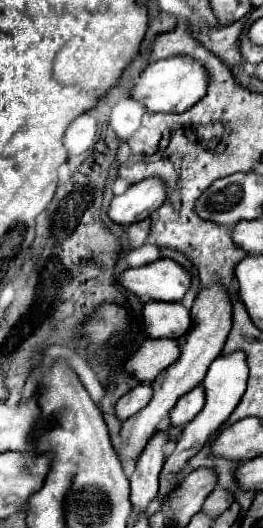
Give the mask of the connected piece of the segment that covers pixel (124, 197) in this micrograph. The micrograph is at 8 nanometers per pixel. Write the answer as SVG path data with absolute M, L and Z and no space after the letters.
M145 178L133 184L125 194L115 196L109 206L109 218L117 224L133 224L159 210L167 198L167 186L161 178Z

